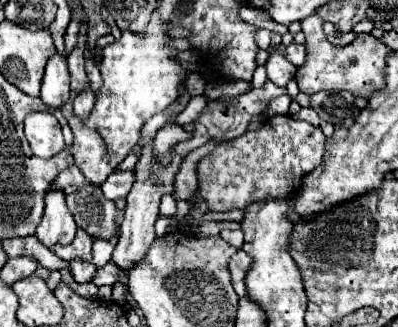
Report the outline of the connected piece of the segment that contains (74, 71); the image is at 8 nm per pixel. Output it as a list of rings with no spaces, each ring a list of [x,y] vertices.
[[[86,21],[80,23],[80,33],[78,33],[78,43],[72,49],[72,53],[68,55],[68,73],[72,79],[72,89],[82,91],[84,85],[88,83],[86,71],[84,71],[84,51],[86,51]]]

